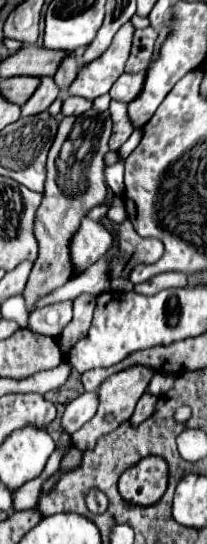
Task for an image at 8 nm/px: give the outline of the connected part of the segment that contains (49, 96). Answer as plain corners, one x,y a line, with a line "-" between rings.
41,77
41,83
37,87
37,91
31,95
31,99
21,107
21,117
29,117
33,113
41,113
47,111
47,107
55,101
55,97
59,95
59,89
53,81
53,77

